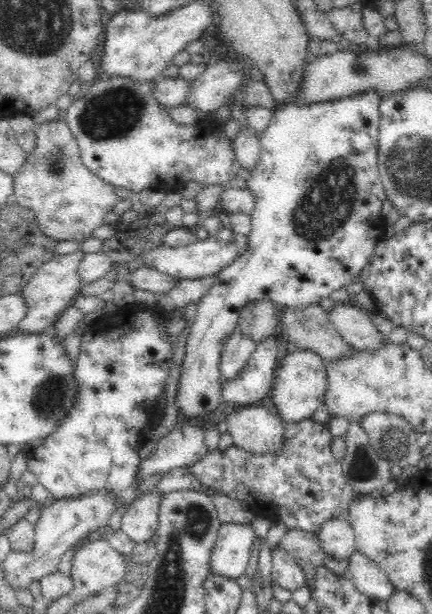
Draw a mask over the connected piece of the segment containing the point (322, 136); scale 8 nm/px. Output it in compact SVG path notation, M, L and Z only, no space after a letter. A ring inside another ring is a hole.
M369 89L369 91L363 91L359 95L351 95L351 97L343 97L328 102L310 103L310 104L295 104L287 103L279 105L274 109L273 117L267 126L267 129L263 131L261 136L260 155L253 170L251 170L251 177L247 181L247 188L251 189L251 192L255 194L255 209L250 213L252 229L249 235L247 235L248 250L239 255L239 259L235 259L229 267L225 267L221 273L215 275L214 283L209 291L197 302L198 308L196 314L193 316L194 322L191 326L191 332L186 341L186 352L180 364L180 377L177 390L175 391L175 407L178 409L178 413L183 418L196 418L205 411L213 411L216 407L219 407L222 403L221 388L225 379L220 374L220 367L218 366L221 344L225 339L225 336L238 325L238 309L247 303L251 303L253 300L269 299L279 307L295 309L297 311L302 310L305 307L309 307L313 304L320 304L323 299L329 298L333 291L337 291L341 286L345 287L351 283L360 280L361 273L373 251L375 251L375 245L379 243L386 235L388 235L389 229L386 223L386 219L381 214L382 202L388 197L384 190L384 185L378 174L378 131L380 125L380 109L379 105L382 101L382 95L375 89ZM355 135L367 135L369 137L369 145L365 147L365 151L358 151L353 145L353 137Z

